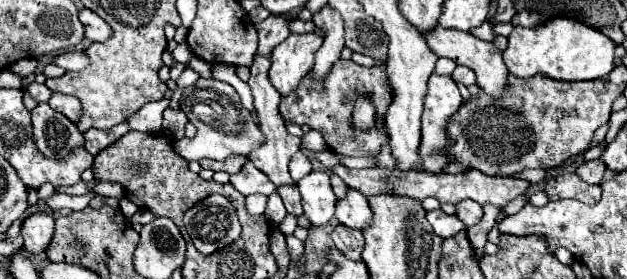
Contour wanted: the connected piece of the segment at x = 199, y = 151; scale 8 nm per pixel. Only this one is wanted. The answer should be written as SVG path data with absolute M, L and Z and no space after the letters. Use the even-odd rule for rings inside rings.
M199 78L193 86L183 88L181 110L197 128L195 138L175 142L175 150L187 160L203 160L203 158L225 160L231 154L249 156L249 150L253 146L259 146L259 142L263 142L263 134L259 134L253 118L249 118L247 108L241 106L239 94L235 92L233 86L225 82L213 78Z

